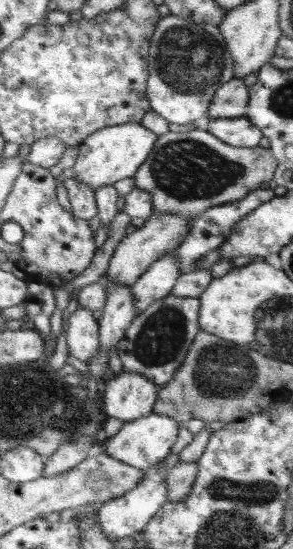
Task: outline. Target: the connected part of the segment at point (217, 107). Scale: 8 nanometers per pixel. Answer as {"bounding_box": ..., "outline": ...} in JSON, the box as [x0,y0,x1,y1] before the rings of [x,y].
{"bounding_box":[207,78,248,118],"outline":[[[242,78],[228,79],[218,85],[210,103],[208,103],[207,118],[242,117],[246,111],[248,87],[244,86]]]}

